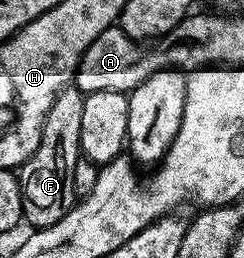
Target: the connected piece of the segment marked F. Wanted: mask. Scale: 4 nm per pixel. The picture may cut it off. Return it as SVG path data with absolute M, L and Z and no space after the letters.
M73 84L64 86L45 116L37 152L33 152L31 159L18 167L19 187L23 193L23 217L28 227L57 224L57 220L65 217L77 201L73 188L73 168L81 157L79 141L84 97Z

